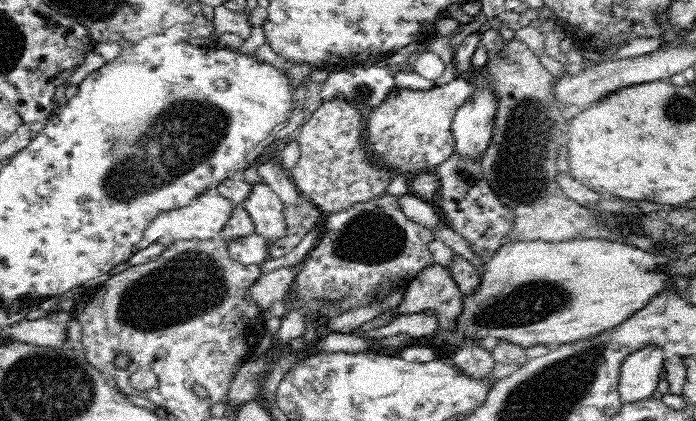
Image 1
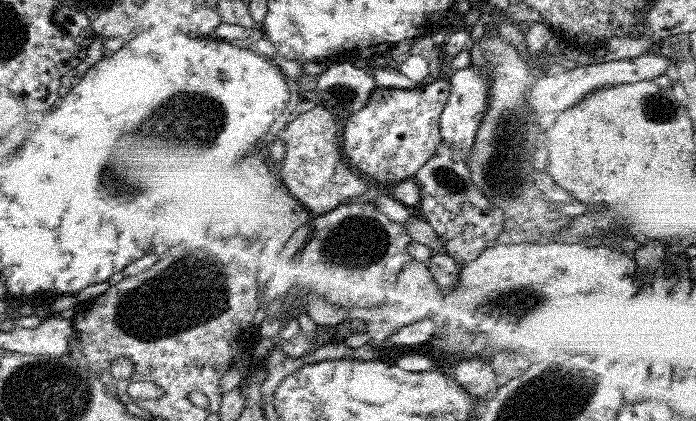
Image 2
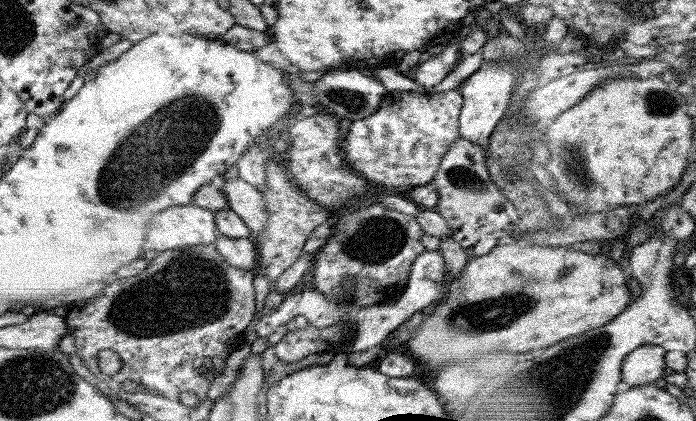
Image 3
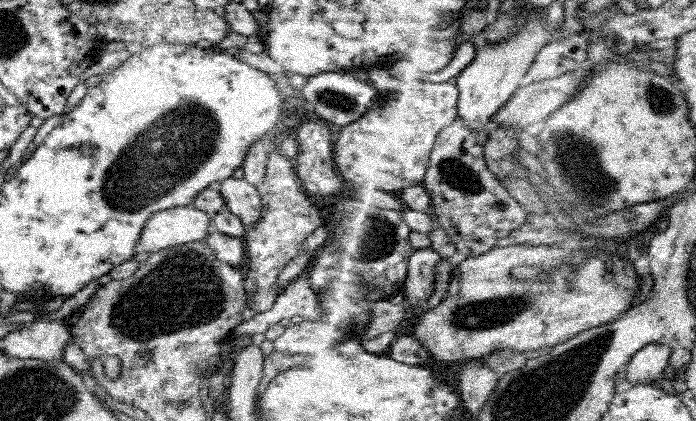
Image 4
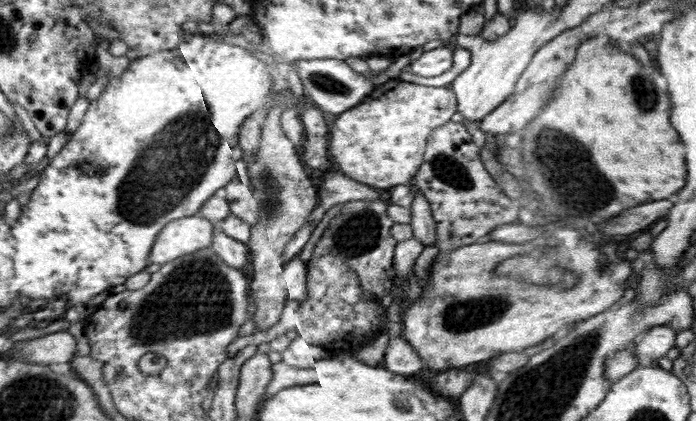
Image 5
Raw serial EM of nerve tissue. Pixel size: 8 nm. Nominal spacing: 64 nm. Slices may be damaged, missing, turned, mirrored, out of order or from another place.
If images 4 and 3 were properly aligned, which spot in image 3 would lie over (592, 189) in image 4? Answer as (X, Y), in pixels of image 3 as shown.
(582, 190)

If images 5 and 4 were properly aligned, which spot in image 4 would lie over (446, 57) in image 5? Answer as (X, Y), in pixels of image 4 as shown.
(448, 51)

